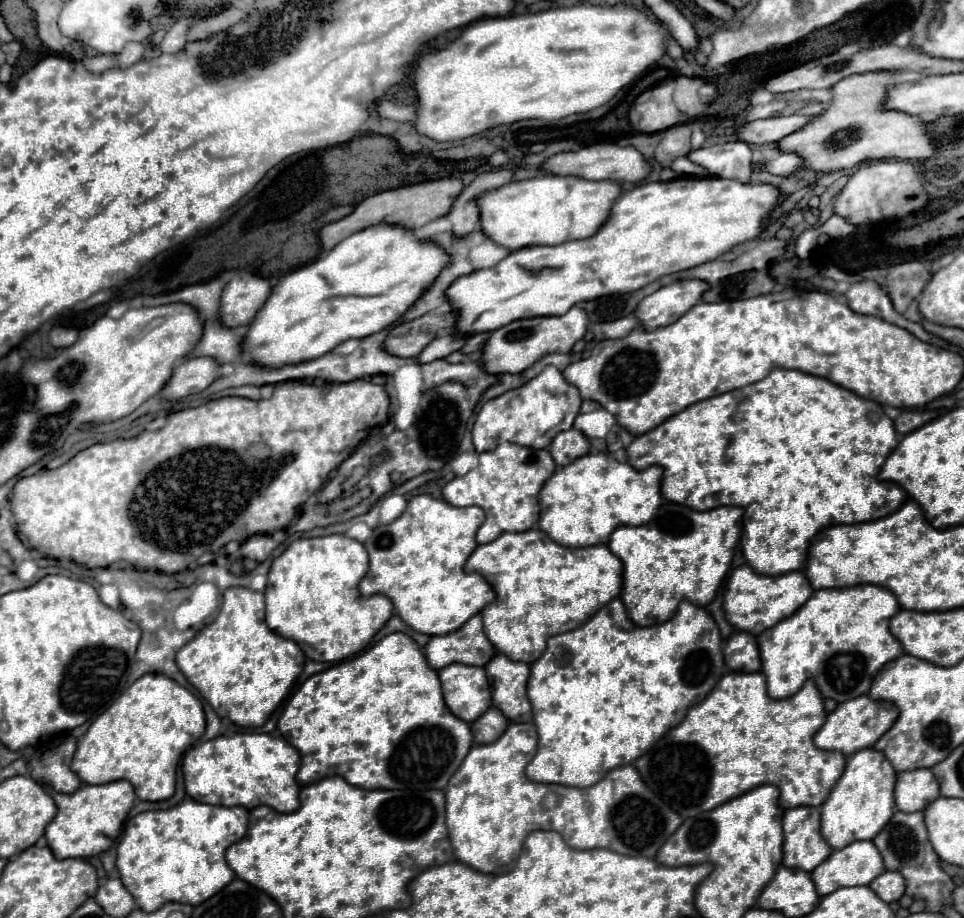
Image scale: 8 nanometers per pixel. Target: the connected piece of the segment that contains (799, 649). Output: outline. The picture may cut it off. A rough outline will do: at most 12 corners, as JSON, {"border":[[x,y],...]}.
{"border":[[874,584],[816,590],[758,636],[768,696],[866,694],[902,654]]}

